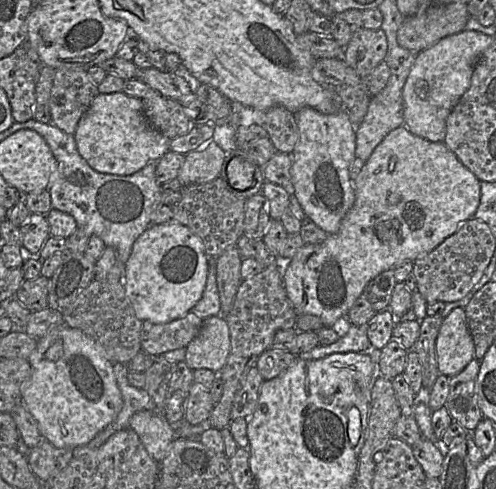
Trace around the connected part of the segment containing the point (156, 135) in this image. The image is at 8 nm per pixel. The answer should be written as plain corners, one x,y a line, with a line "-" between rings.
124,92
99,93
79,120
74,138
78,153
92,169
113,175
132,175
150,162
158,161
169,151
171,141
150,125
144,115
141,99
128,96

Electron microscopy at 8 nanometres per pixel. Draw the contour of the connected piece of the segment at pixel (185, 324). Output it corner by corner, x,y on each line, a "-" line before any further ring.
194,311
164,324
142,321
142,351
152,357
159,357
168,351
186,348
200,331
203,321

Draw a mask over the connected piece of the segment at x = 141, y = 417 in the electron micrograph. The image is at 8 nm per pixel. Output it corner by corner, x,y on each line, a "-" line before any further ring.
142,410
130,418
129,427
136,432
148,454
161,463
175,439
173,425
160,412

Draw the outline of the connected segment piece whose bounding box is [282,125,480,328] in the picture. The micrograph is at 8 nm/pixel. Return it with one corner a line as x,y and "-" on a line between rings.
401,125
389,132
380,144
374,149
366,161
358,177
353,180
355,202
341,222
335,234
329,234
327,239
319,244
305,244
294,257
283,261
282,278
284,288
292,303
296,314
310,314
321,319
325,327
332,327
338,319
346,317
348,310
360,297
365,286
375,276
387,269
393,269
403,261
414,261
436,248
447,237
455,233
467,220
473,218
480,202
480,180
466,168
457,156
444,144
444,142
431,142
413,134
405,125

